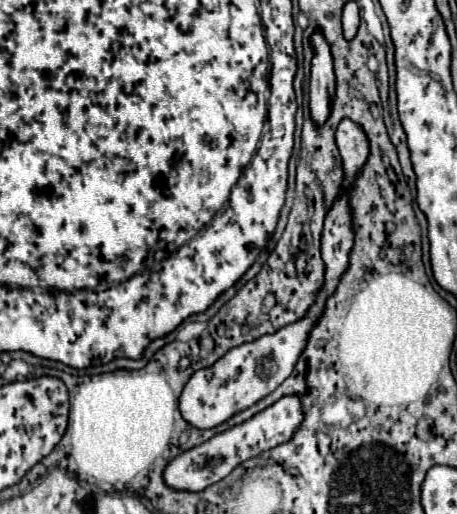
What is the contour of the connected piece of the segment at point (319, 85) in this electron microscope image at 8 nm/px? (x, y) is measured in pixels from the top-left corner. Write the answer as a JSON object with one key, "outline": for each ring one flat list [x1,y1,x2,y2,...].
{"outline":[[315,32,311,36,311,44,315,48,315,56,311,66,309,110,313,124,319,128,329,118,329,108,335,98,335,74,333,74,333,58,321,32]]}

